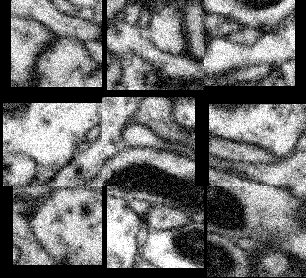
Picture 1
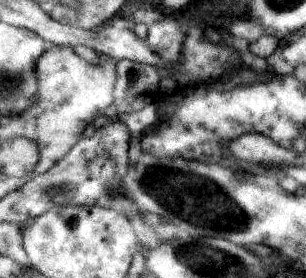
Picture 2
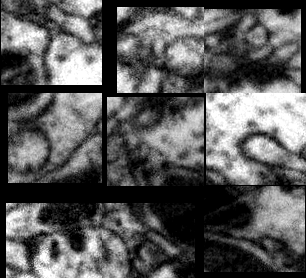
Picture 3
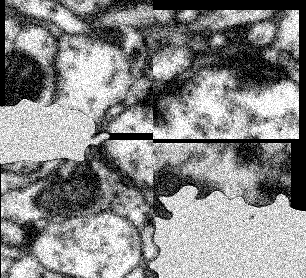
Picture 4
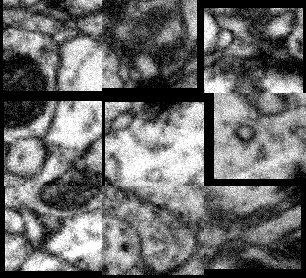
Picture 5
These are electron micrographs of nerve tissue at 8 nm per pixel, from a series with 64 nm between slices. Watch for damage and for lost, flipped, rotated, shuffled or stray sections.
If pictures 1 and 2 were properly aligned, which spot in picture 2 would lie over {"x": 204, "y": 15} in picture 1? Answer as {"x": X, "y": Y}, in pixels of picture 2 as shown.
{"x": 215, "y": 22}

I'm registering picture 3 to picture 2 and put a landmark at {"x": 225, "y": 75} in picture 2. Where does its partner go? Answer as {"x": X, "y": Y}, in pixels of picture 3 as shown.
{"x": 219, "y": 84}

